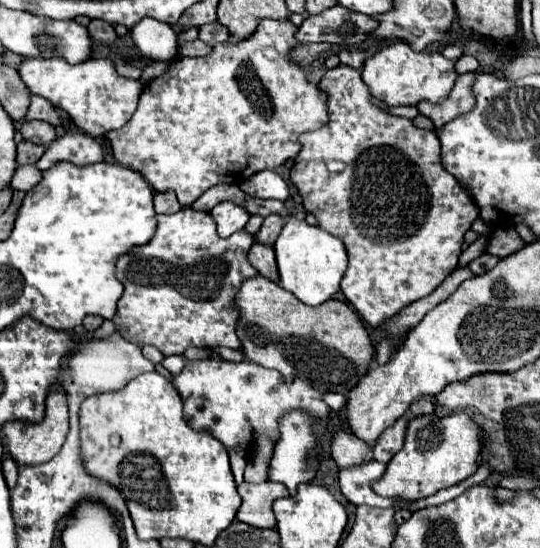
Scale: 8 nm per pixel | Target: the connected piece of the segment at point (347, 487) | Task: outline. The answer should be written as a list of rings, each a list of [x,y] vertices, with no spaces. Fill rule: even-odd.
[[[370,461],[370,465],[360,465],[358,469],[342,469],[340,471],[340,477],[338,477],[340,479],[340,489],[346,495],[346,499],[350,503],[354,503],[354,505],[370,505],[370,507],[380,507],[380,509],[394,507],[394,503],[396,503],[394,497],[380,497],[372,489],[372,483],[378,481],[384,471],[386,471],[386,465],[384,463],[378,463],[378,461]]]

